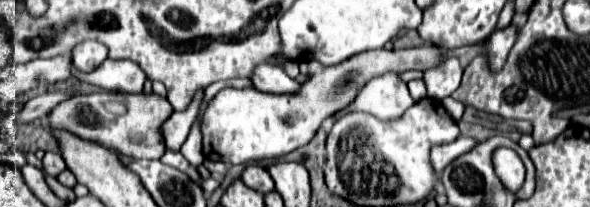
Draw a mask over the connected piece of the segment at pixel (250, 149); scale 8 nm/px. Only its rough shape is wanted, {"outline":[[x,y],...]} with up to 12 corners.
{"outline":[[444,48],[300,62],[302,94],[224,88],[202,152],[224,164],[284,156],[384,72],[428,70]]}

